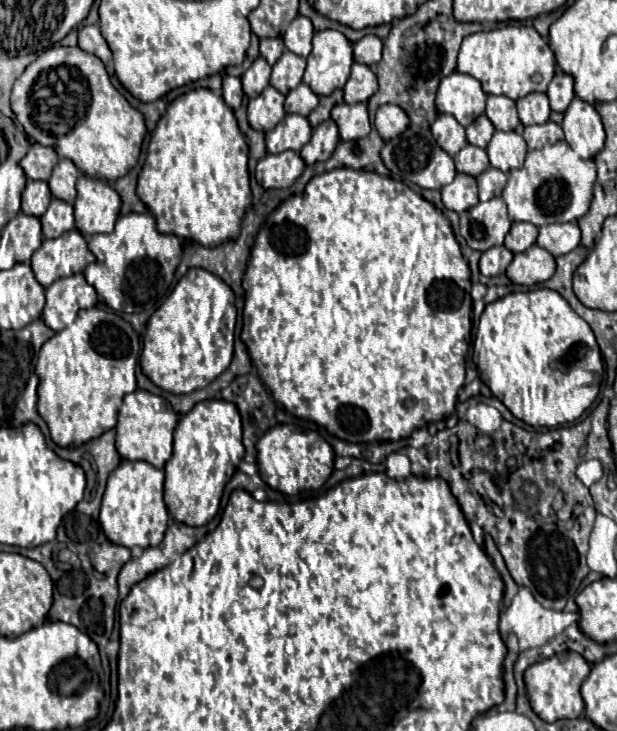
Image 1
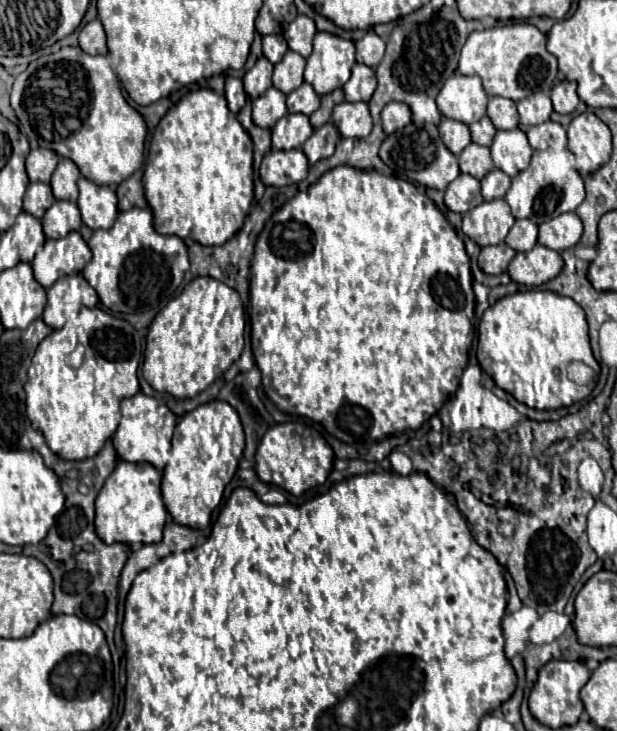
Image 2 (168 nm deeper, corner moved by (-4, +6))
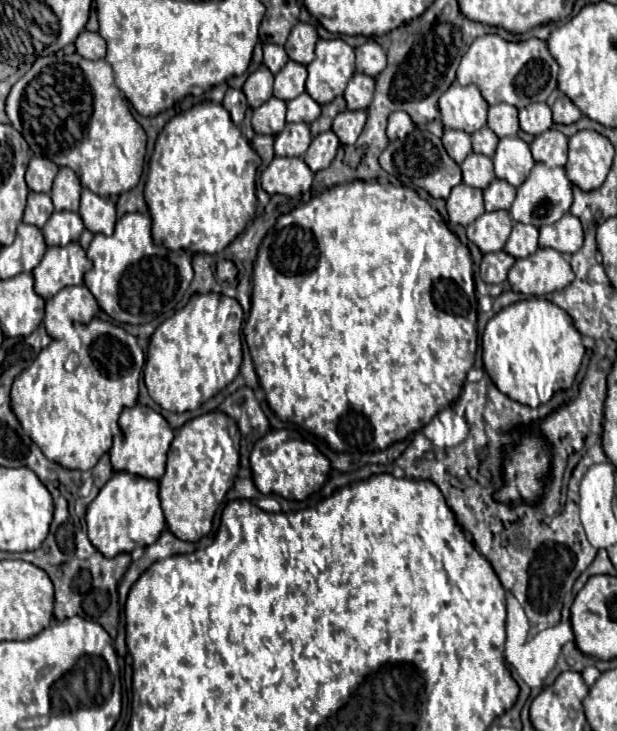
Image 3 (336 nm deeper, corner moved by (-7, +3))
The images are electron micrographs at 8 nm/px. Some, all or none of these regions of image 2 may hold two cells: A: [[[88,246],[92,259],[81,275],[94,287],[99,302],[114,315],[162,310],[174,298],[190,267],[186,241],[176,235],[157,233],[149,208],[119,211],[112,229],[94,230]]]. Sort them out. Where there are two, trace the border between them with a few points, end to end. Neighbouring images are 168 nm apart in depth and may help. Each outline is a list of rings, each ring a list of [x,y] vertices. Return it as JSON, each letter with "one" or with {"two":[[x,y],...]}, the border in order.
{"A":"one"}

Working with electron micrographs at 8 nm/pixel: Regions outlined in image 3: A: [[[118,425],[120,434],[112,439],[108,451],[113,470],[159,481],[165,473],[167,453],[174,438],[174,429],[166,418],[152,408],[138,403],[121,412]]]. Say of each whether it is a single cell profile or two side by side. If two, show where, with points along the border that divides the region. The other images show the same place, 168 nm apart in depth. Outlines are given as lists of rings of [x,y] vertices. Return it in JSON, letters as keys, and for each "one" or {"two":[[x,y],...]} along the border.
{"A":"one"}

